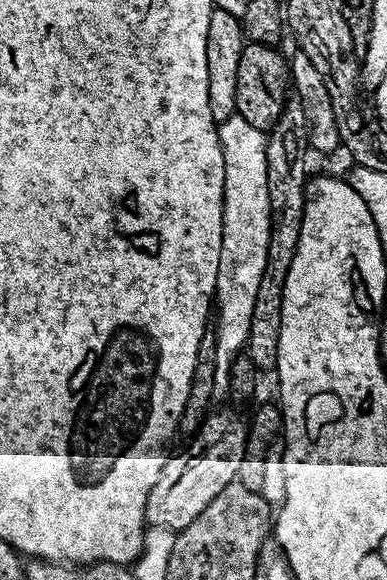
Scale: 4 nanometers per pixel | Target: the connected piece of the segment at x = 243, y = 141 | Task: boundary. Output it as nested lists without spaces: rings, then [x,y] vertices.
[[[235,112],[228,120],[217,123],[218,139],[224,152],[224,216],[220,268],[214,285],[218,327],[212,330],[216,340],[216,371],[213,396],[221,400],[230,392],[230,366],[245,349],[248,328],[252,324],[252,307],[268,256],[270,209],[268,208],[268,176],[266,160],[260,153],[260,134],[250,129],[248,120]]]

